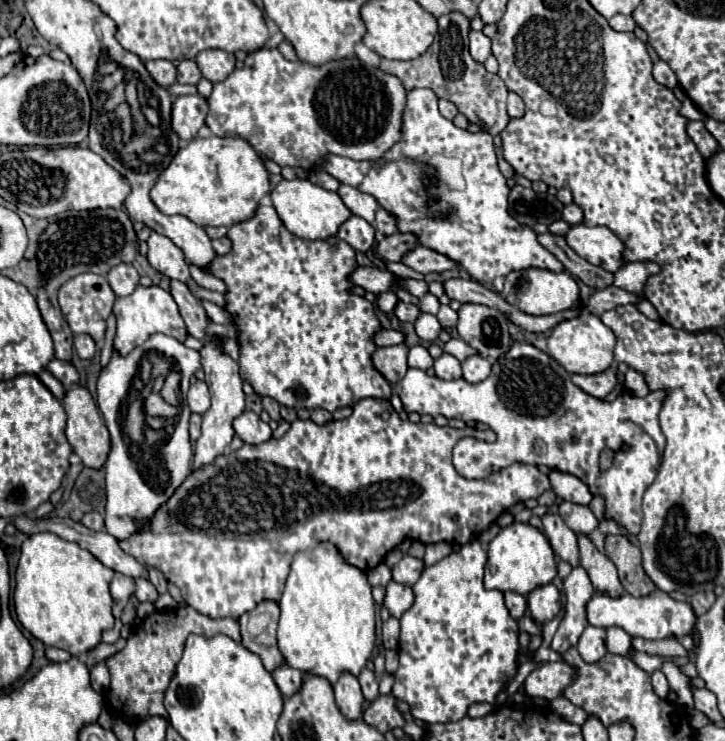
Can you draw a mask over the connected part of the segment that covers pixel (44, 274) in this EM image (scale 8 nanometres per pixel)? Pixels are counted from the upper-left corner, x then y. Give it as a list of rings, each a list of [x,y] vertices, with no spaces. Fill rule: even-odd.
[[[93,209],[93,211],[65,211],[61,215],[49,217],[49,219],[37,219],[25,213],[19,213],[25,227],[27,227],[27,235],[29,235],[29,247],[21,259],[19,265],[11,267],[11,269],[3,269],[3,275],[25,285],[27,291],[37,299],[39,311],[43,315],[43,321],[55,341],[55,357],[67,363],[73,363],[73,331],[69,331],[69,325],[65,323],[61,311],[59,311],[59,303],[57,303],[57,291],[59,287],[71,279],[77,273],[97,273],[97,275],[107,275],[109,267],[115,267],[119,263],[131,263],[137,255],[137,237],[133,231],[133,223],[129,219],[129,215],[121,209]]]

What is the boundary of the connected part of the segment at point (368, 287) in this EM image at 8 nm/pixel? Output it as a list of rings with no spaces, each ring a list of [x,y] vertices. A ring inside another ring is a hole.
[[[357,267],[351,271],[349,281],[371,293],[383,293],[387,289],[393,289],[393,273],[379,271],[377,267]]]

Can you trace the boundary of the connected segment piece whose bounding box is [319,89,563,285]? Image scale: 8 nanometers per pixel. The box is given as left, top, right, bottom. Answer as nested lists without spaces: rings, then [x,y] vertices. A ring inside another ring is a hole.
[[[413,89],[407,93],[401,139],[385,153],[383,159],[369,163],[353,161],[341,155],[325,155],[319,169],[335,177],[339,183],[347,183],[373,195],[377,203],[397,219],[397,229],[401,233],[413,233],[423,247],[459,263],[459,267],[481,285],[489,285],[493,279],[505,277],[517,269],[541,267],[549,271],[563,271],[561,263],[539,245],[535,231],[531,227],[521,227],[507,213],[509,185],[499,171],[493,137],[487,131],[469,133],[467,129],[455,127],[453,121],[439,113],[437,101],[439,99],[431,89]],[[409,143],[429,143],[431,157],[443,155],[459,159],[465,187],[449,187],[429,159],[407,157],[403,147]]]

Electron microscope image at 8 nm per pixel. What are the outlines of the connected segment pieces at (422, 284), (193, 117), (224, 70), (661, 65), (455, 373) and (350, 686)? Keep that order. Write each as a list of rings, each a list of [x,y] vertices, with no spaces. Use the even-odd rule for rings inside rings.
[[[403,279],[401,281],[401,285],[411,293],[411,295],[415,295],[417,299],[421,299],[423,295],[427,295],[429,293],[429,285],[427,285],[427,281],[417,281],[417,279]]]
[[[183,95],[173,101],[171,111],[171,127],[179,135],[179,139],[189,141],[197,137],[197,131],[205,125],[207,117],[207,101],[201,95]]]
[[[221,49],[201,51],[195,57],[195,61],[197,61],[197,67],[203,73],[203,77],[209,79],[211,83],[223,81],[235,69],[233,53],[227,53],[227,51],[221,51]]]
[[[657,61],[653,65],[653,77],[655,77],[657,83],[661,83],[661,85],[665,85],[669,89],[677,87],[677,77],[675,77],[675,73],[671,71],[671,67],[665,61]]]
[[[443,353],[443,355],[435,361],[433,369],[435,369],[435,375],[437,375],[439,379],[451,381],[451,379],[459,379],[459,377],[461,377],[461,363],[459,363],[453,355],[447,355],[447,353]]]
[[[341,675],[341,679],[335,683],[335,701],[339,711],[343,713],[345,719],[355,721],[363,713],[363,693],[359,687],[357,677],[353,675]]]

